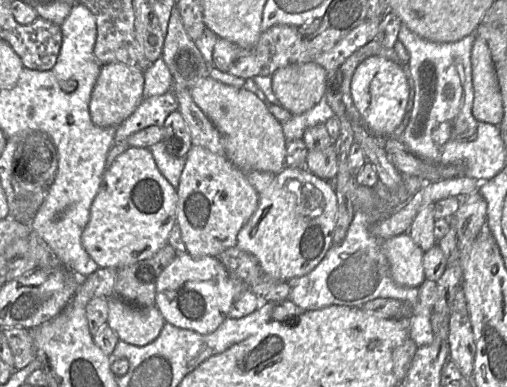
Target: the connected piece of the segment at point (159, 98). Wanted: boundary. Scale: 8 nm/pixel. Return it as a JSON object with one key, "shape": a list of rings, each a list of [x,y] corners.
{"shape":[[[173,91],[144,98],[136,110],[117,127],[114,144],[125,142],[130,135],[146,127],[163,126],[166,117],[175,110],[178,110],[178,101]]]}

